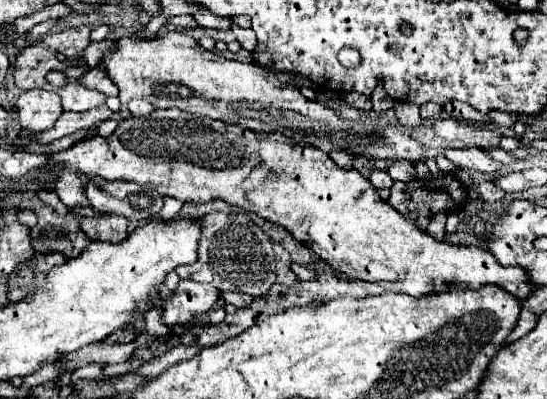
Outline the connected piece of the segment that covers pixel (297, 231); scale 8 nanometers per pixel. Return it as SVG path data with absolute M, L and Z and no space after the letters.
M158 109L146 117L128 117L120 121L116 131L108 137L94 135L92 139L78 141L66 151L50 155L48 167L56 165L64 165L64 169L52 171L50 175L54 183L44 187L54 189L66 207L88 205L84 195L86 179L130 179L142 185L152 185L162 195L170 195L180 201L208 203L212 199L222 199L230 205L252 211L276 225L286 227L298 241L308 243L320 259L328 261L332 269L346 273L352 279L362 279L384 287L386 281L398 281L400 291L412 297L422 297L448 283L468 289L480 289L482 285L494 283L518 299L526 299L530 293L530 281L520 267L502 267L488 251L480 247L456 247L432 239L428 233L420 231L414 221L402 217L394 207L382 201L372 183L356 169L342 169L328 157L328 153L310 145L294 143L282 133L256 133L240 125L220 123L208 117L190 117L180 109Z

